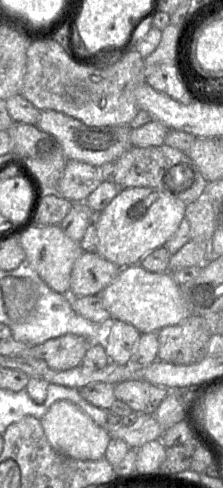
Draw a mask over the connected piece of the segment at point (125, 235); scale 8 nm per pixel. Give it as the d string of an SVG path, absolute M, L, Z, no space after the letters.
M151 187L120 189L100 213L96 253L119 268L139 264L145 255L164 246L177 231L185 219L186 205L171 194Z

